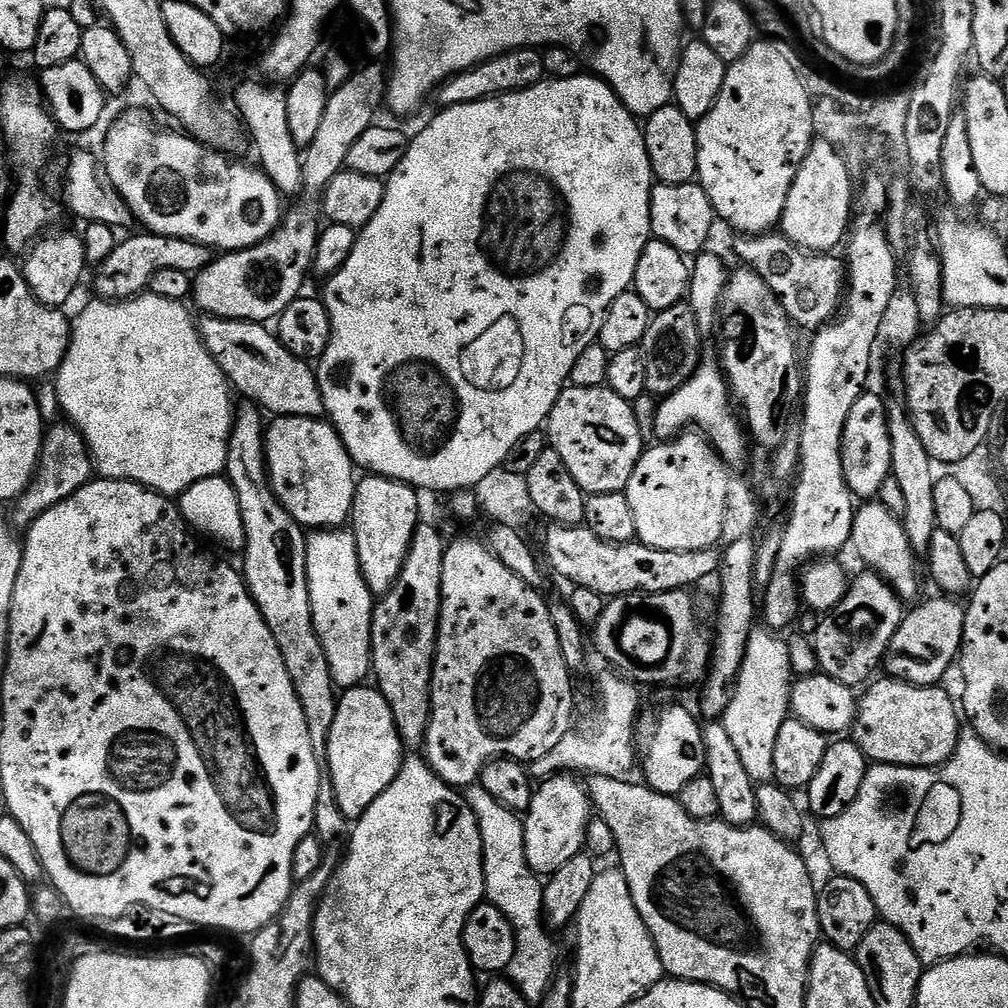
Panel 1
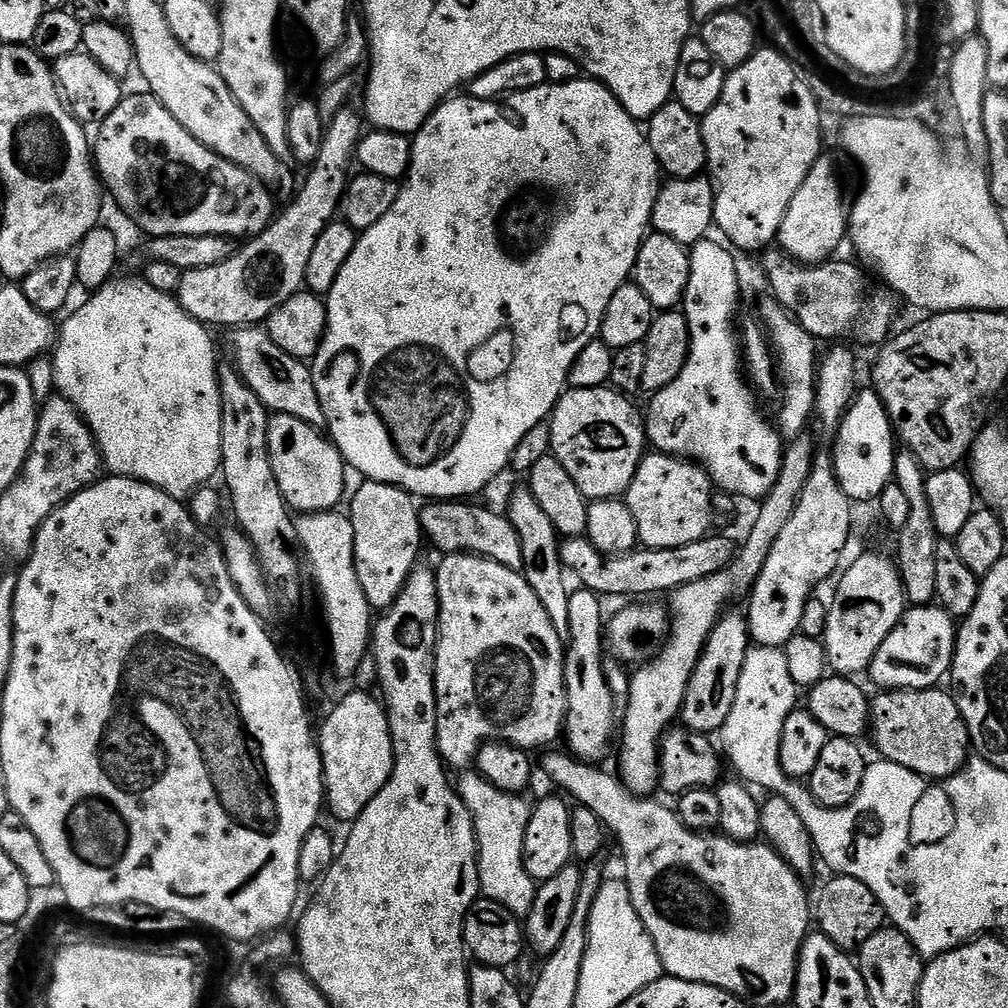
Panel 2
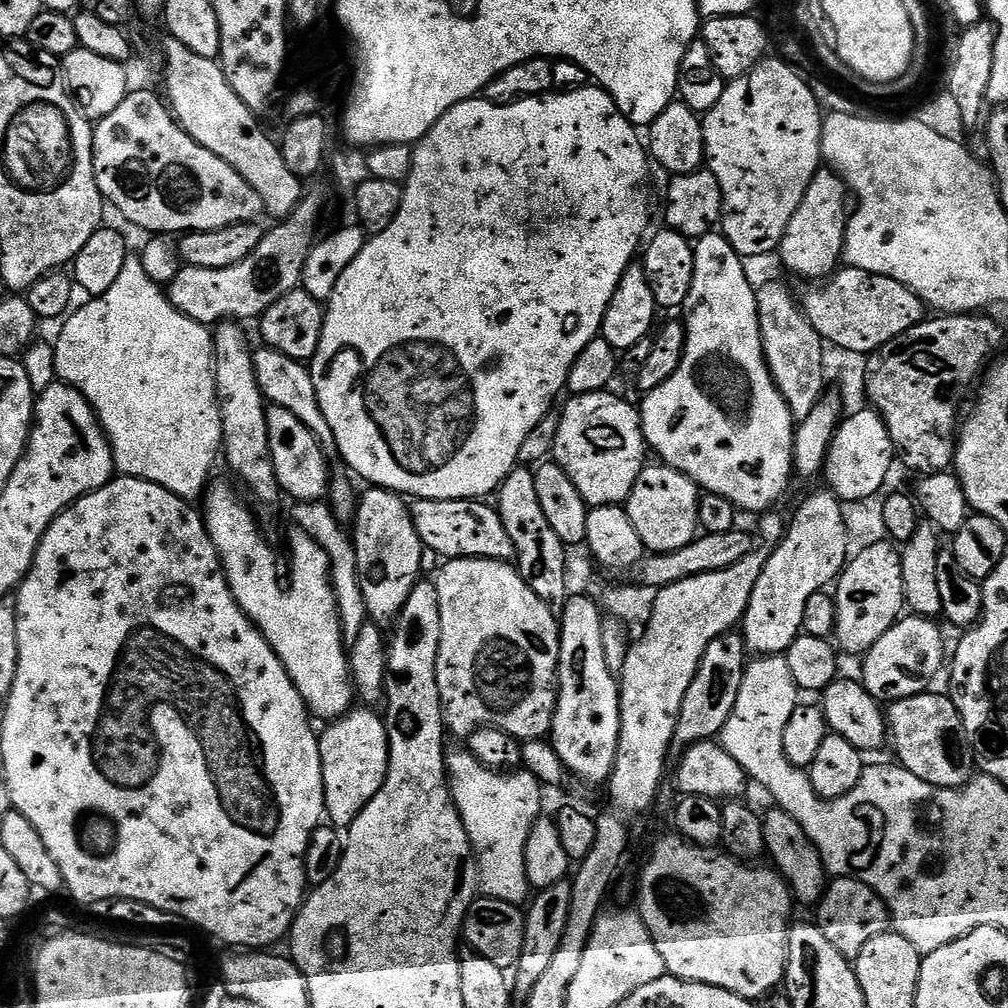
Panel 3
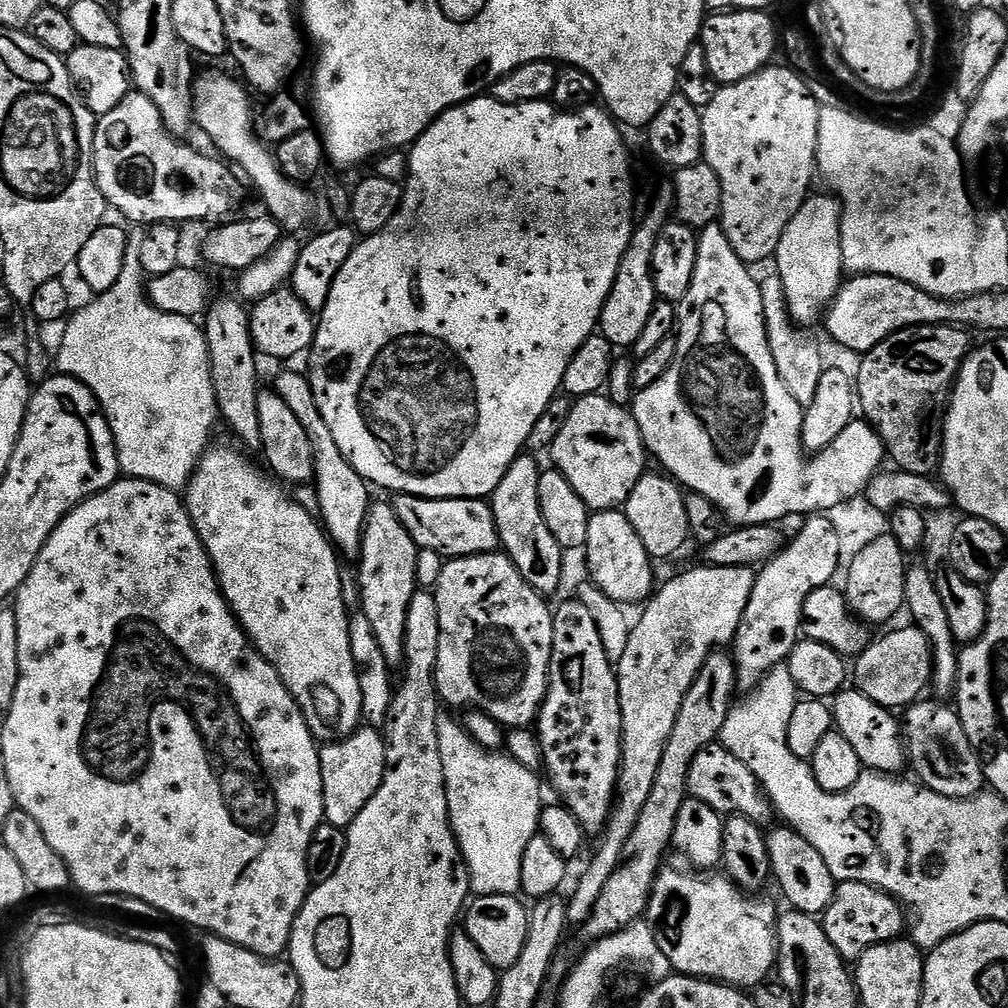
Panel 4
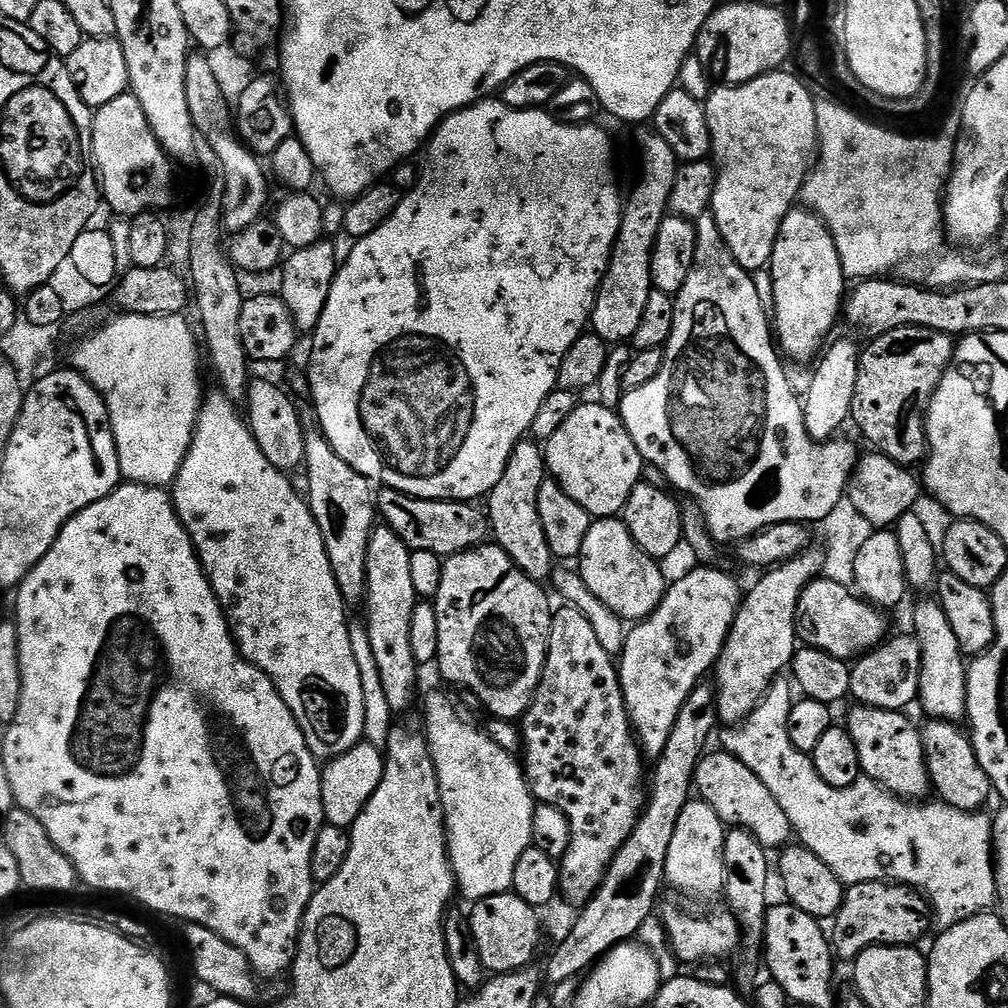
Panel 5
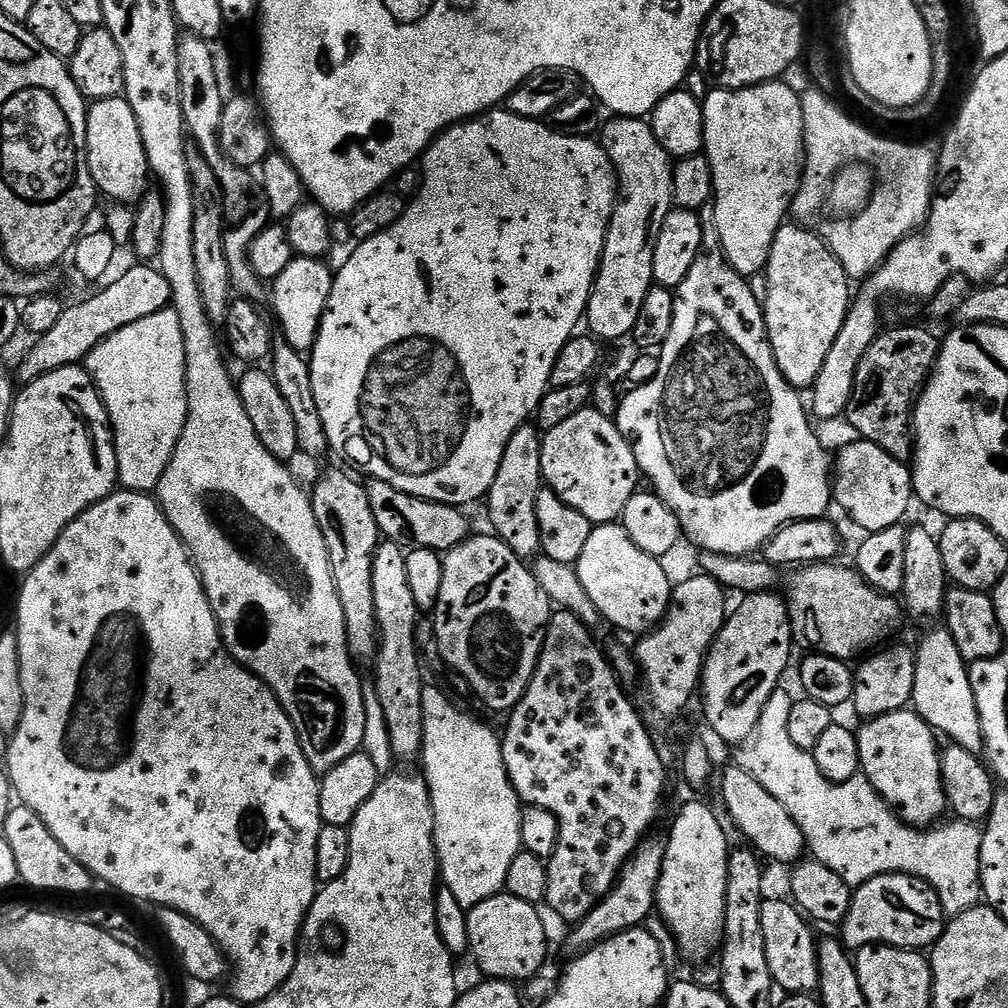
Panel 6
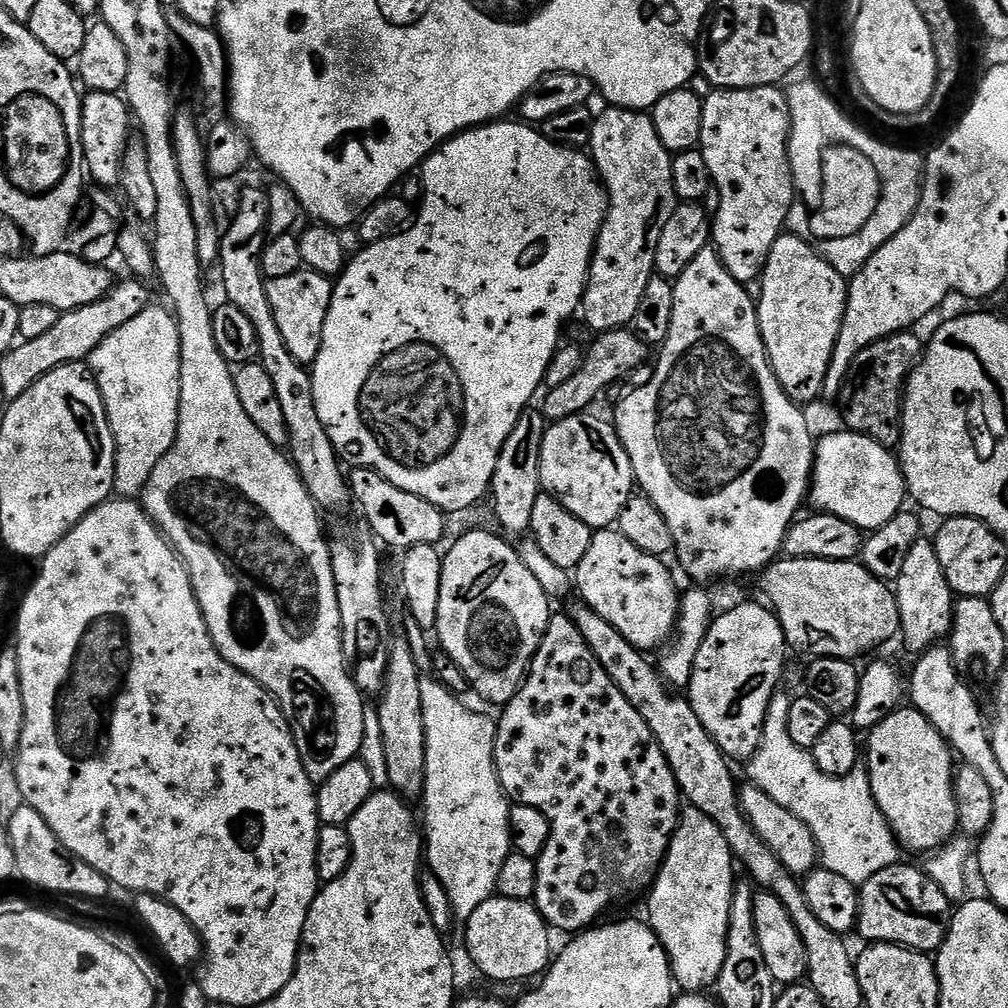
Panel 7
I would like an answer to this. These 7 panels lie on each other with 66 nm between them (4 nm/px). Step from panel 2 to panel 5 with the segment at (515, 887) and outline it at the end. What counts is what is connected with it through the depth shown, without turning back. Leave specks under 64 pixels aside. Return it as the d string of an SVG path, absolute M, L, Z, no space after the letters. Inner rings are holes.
M432 692L424 700L424 724L423 731L428 737L428 749L432 755L432 761L436 767L436 777L438 778L438 790L440 791L440 801L442 802L442 810L444 811L444 834L448 838L448 857L452 863L452 872L456 875L456 886L459 895L465 896L468 902L485 900L491 896L497 896L503 892L512 892L512 883L514 882L514 866L518 866L518 858L522 858L522 854L526 849L532 847L532 822L534 820L534 810L537 801L533 800L532 792L528 789L528 783L524 777L524 769L521 761L517 759L513 753L502 750L502 746L498 746L498 742L491 740L479 727L476 728L472 724L467 724L462 717L456 713L456 708L443 696L440 692Z

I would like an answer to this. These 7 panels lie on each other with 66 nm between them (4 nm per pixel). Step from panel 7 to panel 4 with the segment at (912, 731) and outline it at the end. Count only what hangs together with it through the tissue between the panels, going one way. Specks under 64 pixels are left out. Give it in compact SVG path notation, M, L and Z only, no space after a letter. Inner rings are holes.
M855 686L845 687L836 693L830 704L832 710L832 719L834 721L835 731L842 734L842 738L846 738L846 742L850 742L850 746L854 746L854 751L858 753L861 765L865 769L874 772L886 772L889 774L899 773L900 767L906 764L906 745L902 739L902 724L899 719L896 720L889 709L884 708L880 704L875 704L870 698L866 698L866 694L862 694L859 688Z

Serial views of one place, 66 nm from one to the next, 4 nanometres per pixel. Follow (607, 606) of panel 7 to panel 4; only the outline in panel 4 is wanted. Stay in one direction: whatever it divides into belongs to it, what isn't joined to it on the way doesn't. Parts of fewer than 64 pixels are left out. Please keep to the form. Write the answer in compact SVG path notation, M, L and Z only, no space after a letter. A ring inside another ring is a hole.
M623 511L592 512L590 515L590 534L586 534L583 551L588 552L588 572L591 583L610 597L615 604L639 605L653 595L652 584L653 557L649 556L642 538L638 538L634 526L624 517Z

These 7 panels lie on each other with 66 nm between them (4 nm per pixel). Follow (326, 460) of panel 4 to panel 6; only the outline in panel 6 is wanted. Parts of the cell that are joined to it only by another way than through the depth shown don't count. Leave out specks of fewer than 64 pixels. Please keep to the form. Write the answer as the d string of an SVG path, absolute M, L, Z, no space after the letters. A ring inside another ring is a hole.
M343 467L332 468L320 476L316 489L311 489L314 518L322 530L326 542L326 554L330 558L330 574L334 578L334 590L338 590L338 602L342 602L342 614L346 614L346 638L348 653L353 661L375 661L380 648L380 631L374 614L374 582L372 558L376 545L382 537L370 510L368 491L352 476L343 472Z

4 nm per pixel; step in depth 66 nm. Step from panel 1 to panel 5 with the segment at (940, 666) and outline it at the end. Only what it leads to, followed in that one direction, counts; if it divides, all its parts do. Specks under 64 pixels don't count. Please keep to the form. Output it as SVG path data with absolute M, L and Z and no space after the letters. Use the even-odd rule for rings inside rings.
M907 635L885 639L879 648L865 652L851 665L851 699L870 708L889 708L892 712L917 703L920 695L920 647L915 635Z

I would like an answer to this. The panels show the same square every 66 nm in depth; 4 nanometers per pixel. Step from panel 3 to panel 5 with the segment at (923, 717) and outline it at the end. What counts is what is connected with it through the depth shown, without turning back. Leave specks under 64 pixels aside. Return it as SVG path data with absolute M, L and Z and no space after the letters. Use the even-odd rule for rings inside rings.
M949 720L927 721L928 725L920 728L920 738L924 747L924 761L928 767L928 778L934 792L937 792L943 803L954 806L963 812L978 812L985 807L988 799L993 799L994 789L986 770L978 762L978 754L974 750L969 733L960 724L951 724Z

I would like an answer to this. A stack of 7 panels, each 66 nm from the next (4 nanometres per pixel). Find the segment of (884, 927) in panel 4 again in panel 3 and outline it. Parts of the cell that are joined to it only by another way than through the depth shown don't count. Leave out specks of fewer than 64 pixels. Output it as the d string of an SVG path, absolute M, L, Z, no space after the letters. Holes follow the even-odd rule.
M845 876L827 881L824 895L821 896L819 904L815 905L814 912L816 927L822 930L822 934L826 934L830 946L834 946L834 950L838 950L838 954L842 954L842 958L849 962L858 958L862 946L866 946L870 938L878 938L890 928L888 908L878 893L870 890L870 886Z

